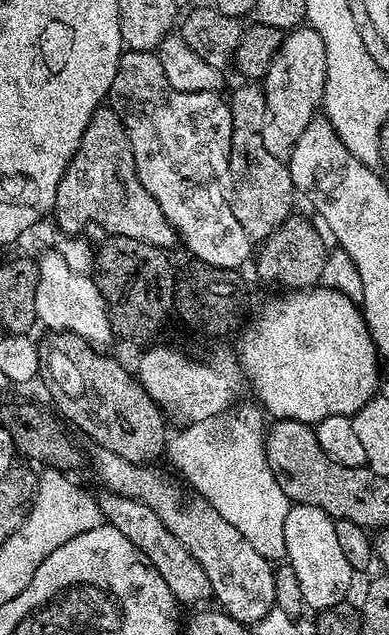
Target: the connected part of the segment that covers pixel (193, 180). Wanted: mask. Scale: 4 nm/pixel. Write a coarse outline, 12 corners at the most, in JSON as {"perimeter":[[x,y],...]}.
{"perimeter":[[123,52],[108,94],[191,258],[241,270],[232,111]]}

